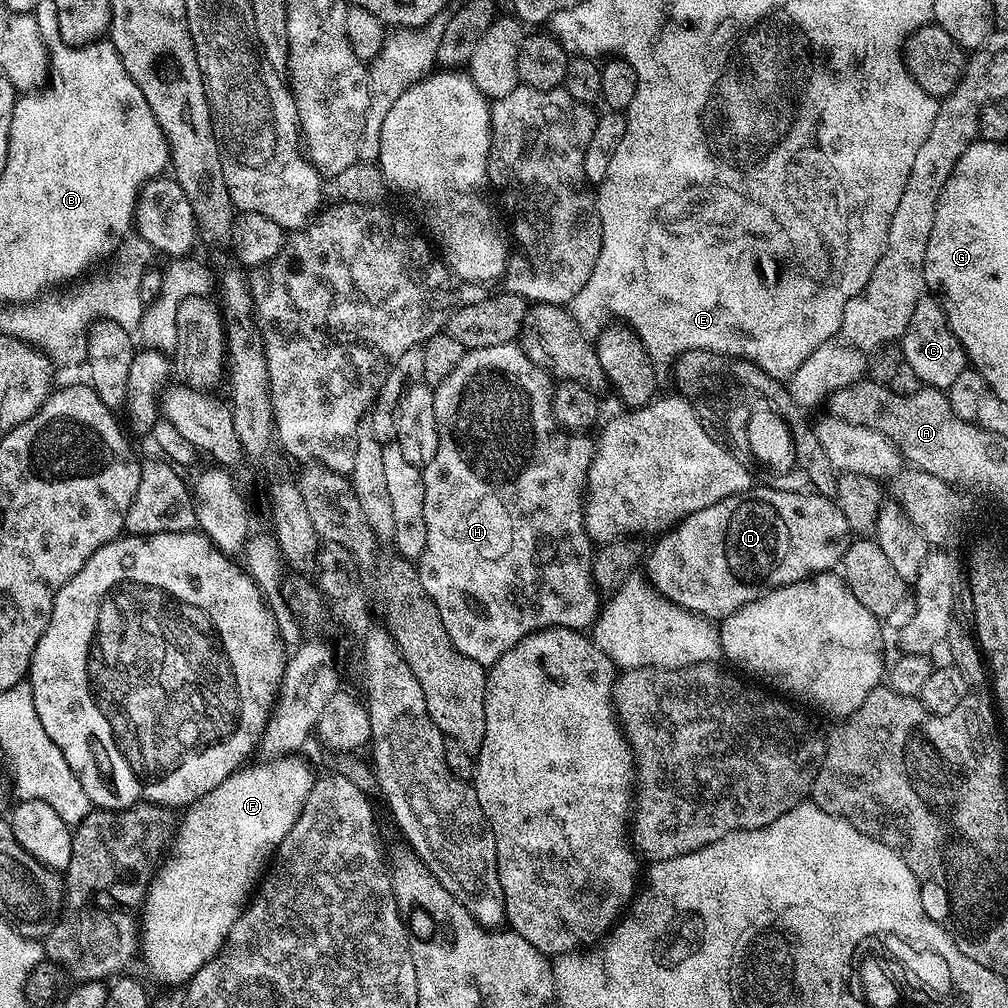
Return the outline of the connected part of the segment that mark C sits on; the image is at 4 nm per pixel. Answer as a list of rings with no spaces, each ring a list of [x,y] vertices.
[[[932,294],[918,298],[918,306],[914,306],[914,314],[910,314],[910,322],[898,341],[898,347],[904,351],[902,360],[910,364],[922,384],[928,388],[946,390],[954,382],[954,378],[958,378],[958,374],[969,367],[964,347],[958,342],[958,338],[954,338],[940,301]]]

